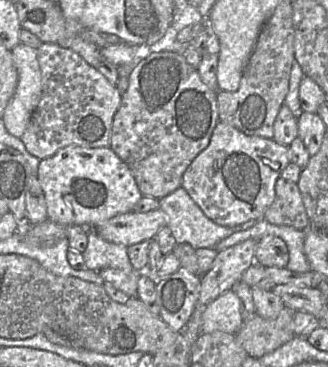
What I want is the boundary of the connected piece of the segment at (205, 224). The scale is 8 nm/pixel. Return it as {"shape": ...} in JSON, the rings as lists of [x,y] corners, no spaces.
{"shape":[[[182,187],[177,188],[171,194],[159,199],[159,208],[167,214],[167,227],[177,243],[187,243],[193,249],[213,248],[221,240],[229,237],[235,232],[249,229],[256,221],[248,221],[234,227],[225,227],[210,220],[192,200]]]}

